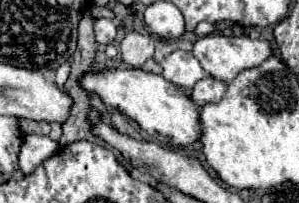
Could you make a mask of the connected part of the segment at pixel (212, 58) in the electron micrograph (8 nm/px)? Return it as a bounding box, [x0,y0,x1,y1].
[193,35,271,83]

